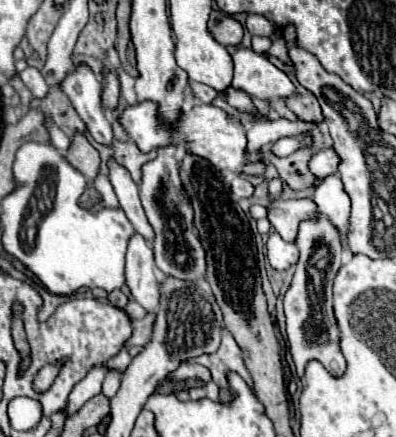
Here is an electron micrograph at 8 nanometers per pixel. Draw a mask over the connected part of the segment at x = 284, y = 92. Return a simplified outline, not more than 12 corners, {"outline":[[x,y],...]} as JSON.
{"outline":[[236,50],[236,90],[260,100],[296,94],[266,54]]}

